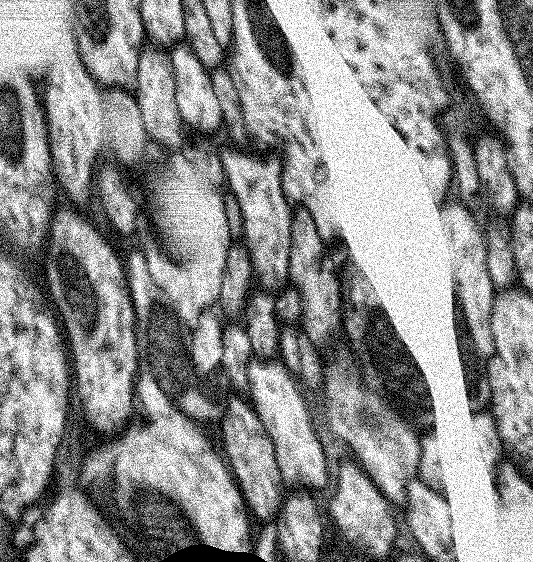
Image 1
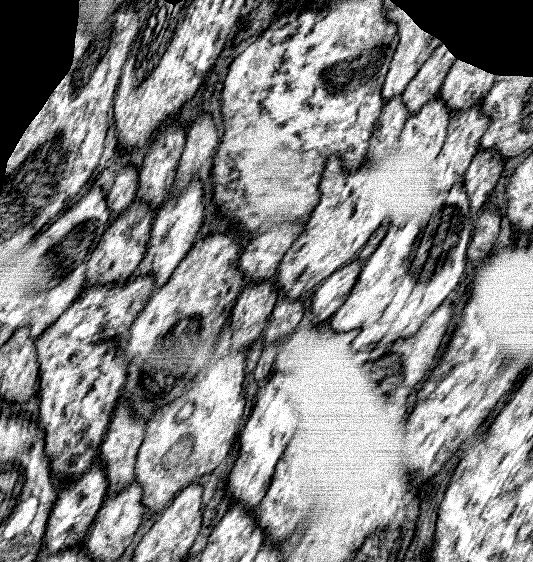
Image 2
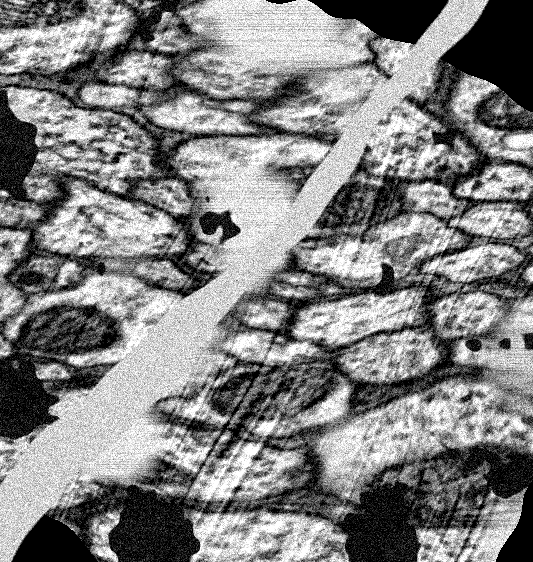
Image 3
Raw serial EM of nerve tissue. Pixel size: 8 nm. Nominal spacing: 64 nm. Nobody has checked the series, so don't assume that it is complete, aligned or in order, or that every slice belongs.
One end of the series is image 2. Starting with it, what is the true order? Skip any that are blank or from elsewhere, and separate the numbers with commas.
2, 3, 1

